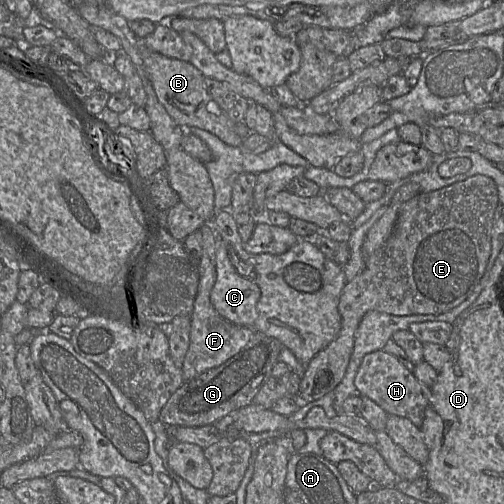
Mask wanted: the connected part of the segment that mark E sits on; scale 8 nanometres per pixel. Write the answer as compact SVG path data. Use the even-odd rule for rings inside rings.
M475 175L429 193L419 193L405 203L390 237L366 259L363 271L343 288L338 305L340 332L305 367L295 396L298 407L322 398L342 381L355 331L368 311L397 316L442 314L460 305L479 284L486 282L498 202L495 182Z

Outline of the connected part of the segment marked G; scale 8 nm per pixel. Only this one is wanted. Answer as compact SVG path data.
M255 331L238 354L184 382L162 408L159 420L167 427L203 427L252 404L260 388L272 377L271 371L283 348L279 340Z

